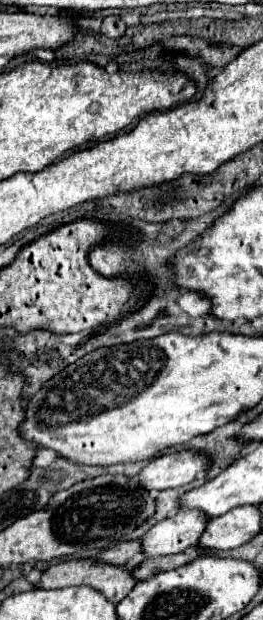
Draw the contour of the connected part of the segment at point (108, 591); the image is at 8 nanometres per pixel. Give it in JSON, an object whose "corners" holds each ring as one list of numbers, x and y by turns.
{"corners":[[67,560,67,562,59,562,49,566,41,578,33,584,35,588,65,588,65,586,91,586,95,590,99,590,109,602,117,604,121,602,135,586,137,582,131,578,131,572,121,570,117,566,105,564,105,562,97,562,97,560]]}

